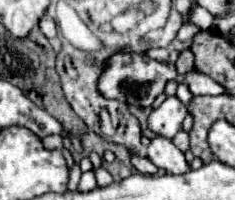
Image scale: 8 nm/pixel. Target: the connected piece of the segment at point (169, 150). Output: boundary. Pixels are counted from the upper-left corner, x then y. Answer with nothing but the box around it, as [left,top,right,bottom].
[148,137,190,175]

